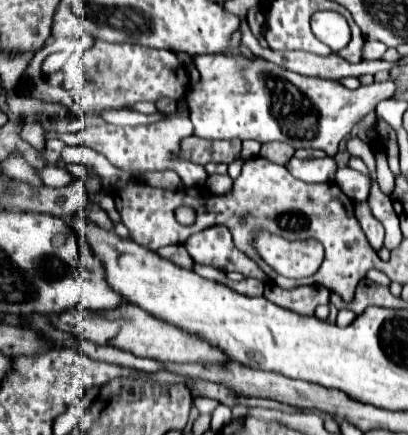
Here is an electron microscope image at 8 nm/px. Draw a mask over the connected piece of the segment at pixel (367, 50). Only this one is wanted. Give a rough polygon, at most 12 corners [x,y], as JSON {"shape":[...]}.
{"shape":[[379,41],[363,43],[363,59],[379,59],[387,47]]}

